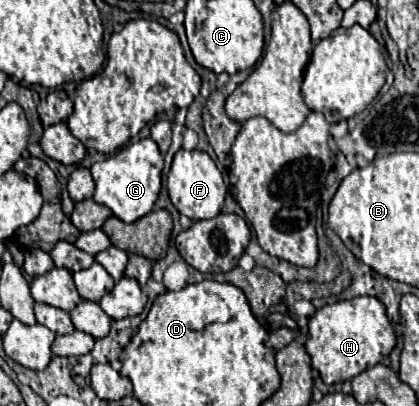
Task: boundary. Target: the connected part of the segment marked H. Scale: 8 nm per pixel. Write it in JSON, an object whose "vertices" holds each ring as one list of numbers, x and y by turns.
{"vertices":[[358,296,340,300,316,310,308,322,308,336,304,342,306,352,326,384,352,380,356,374,380,364,396,346,396,334,386,318,386,306,374,296]]}

